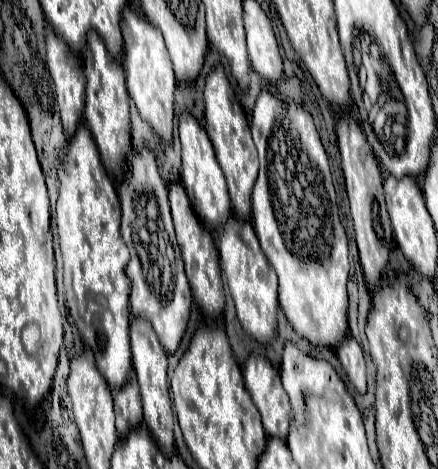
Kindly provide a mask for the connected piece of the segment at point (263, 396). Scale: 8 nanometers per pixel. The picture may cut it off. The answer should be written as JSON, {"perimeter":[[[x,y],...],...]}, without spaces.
{"perimeter":[[[249,356],[245,362],[243,376],[245,388],[261,414],[261,422],[267,436],[285,440],[293,414],[279,372],[265,358]]]}

